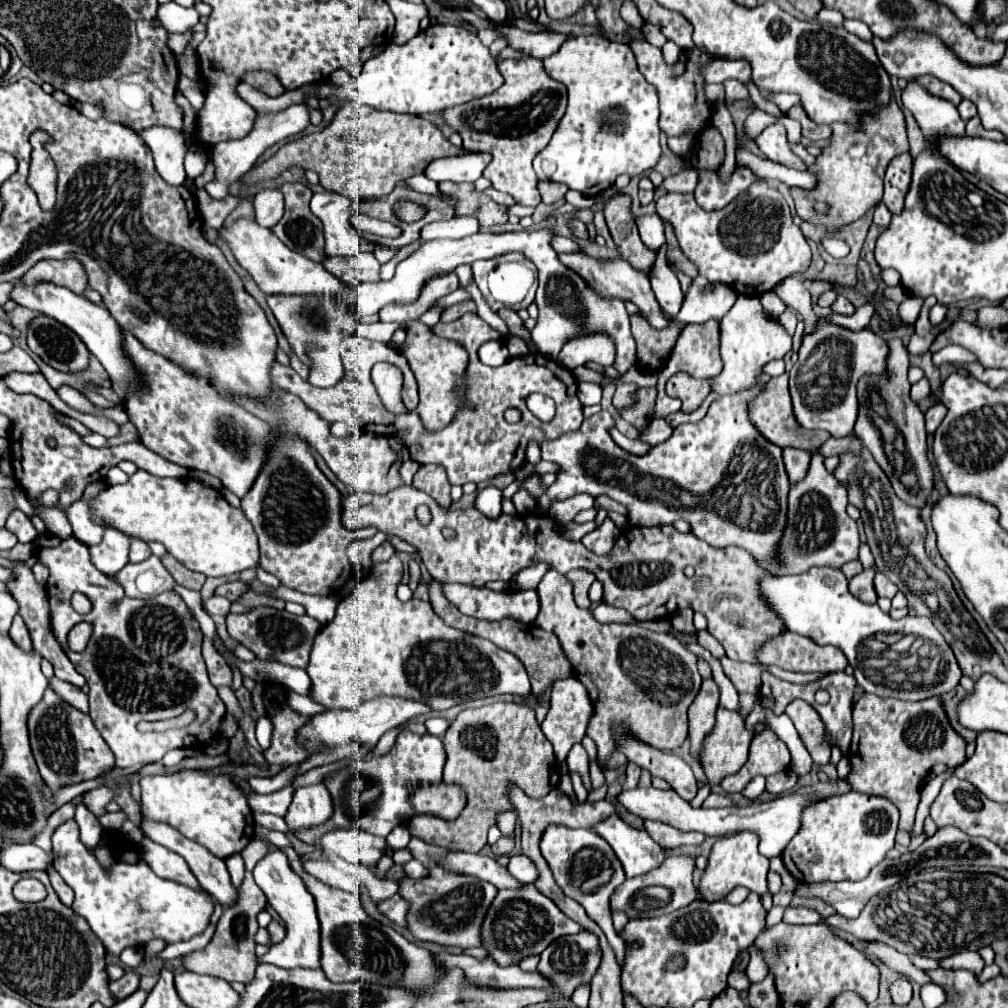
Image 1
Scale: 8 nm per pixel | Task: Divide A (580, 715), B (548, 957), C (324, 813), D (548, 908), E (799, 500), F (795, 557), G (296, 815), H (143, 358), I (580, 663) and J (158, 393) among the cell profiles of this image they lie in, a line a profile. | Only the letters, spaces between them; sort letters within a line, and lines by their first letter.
A
B
C G
D
E F
H J
I

